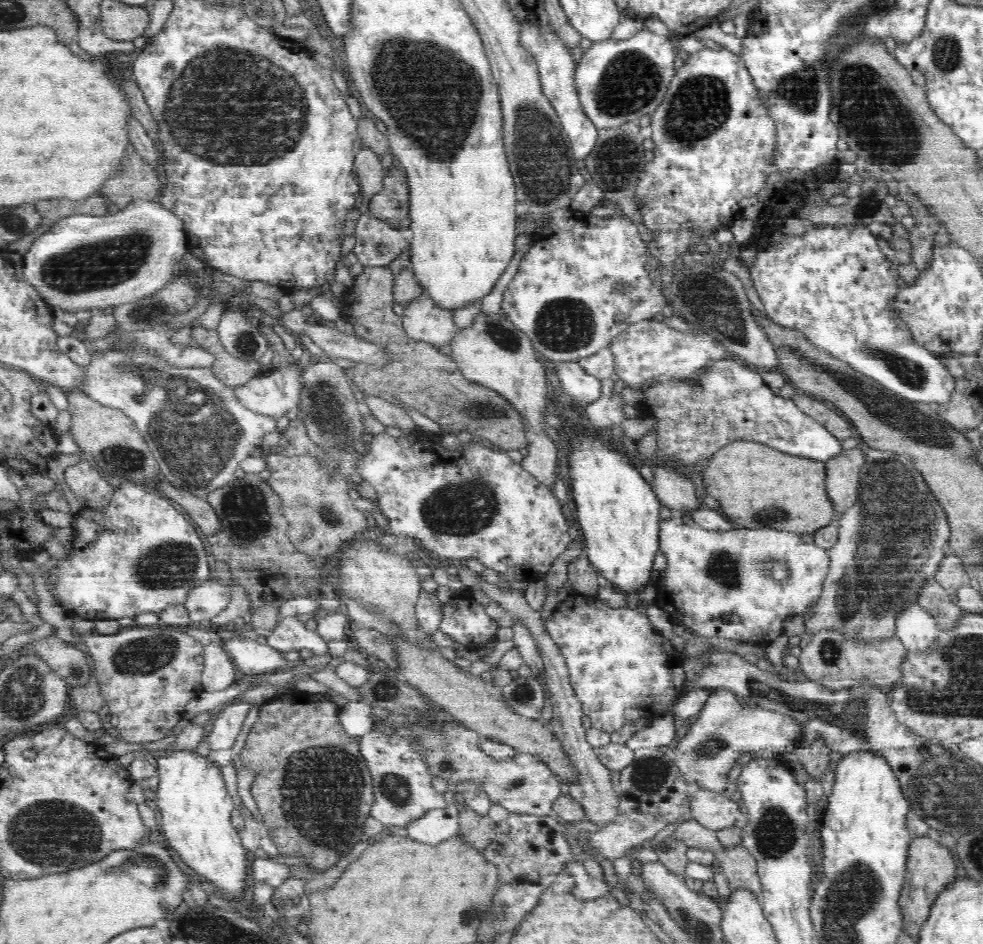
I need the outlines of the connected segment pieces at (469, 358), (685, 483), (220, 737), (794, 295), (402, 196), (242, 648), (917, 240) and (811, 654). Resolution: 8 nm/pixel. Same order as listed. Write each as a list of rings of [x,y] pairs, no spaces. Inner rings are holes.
[[[480,312],[472,326],[457,330],[449,346],[452,351],[451,359],[468,381],[492,389],[516,409],[524,421],[524,432],[529,441],[528,455],[522,459],[521,465],[524,470],[550,485],[553,491],[556,486],[556,460],[559,452],[554,442],[544,434],[546,424],[542,424],[542,414],[548,404],[544,386],[546,376],[543,366],[536,358],[530,339],[501,312]]]
[[[658,466],[653,470],[653,478],[651,487],[660,504],[672,510],[673,514],[684,514],[705,506],[696,497],[696,486],[692,479],[676,472],[672,466]]]
[[[244,701],[236,702],[218,715],[206,737],[210,750],[230,750],[236,744],[251,705]]]
[[[818,225],[801,236],[784,235],[774,243],[762,240],[756,245],[756,255],[748,269],[766,315],[775,324],[795,328],[813,346],[850,364],[857,372],[866,374],[906,401],[935,406],[946,404],[950,399],[955,376],[936,356],[914,345],[908,329],[888,313],[900,280],[893,263],[880,251],[877,237],[867,226]]]
[[[392,166],[392,169],[385,172],[381,190],[369,199],[369,215],[385,220],[396,229],[409,228],[409,192],[403,167]]]
[[[238,634],[221,645],[244,674],[260,675],[292,666],[292,662],[281,655],[282,651],[250,634]]]
[[[914,193],[910,197],[908,206],[910,215],[915,220],[915,225],[909,231],[909,238],[913,251],[911,252],[912,263],[917,270],[925,271],[933,261],[934,234],[938,233],[942,226],[935,219],[935,215],[929,212],[929,208],[920,201],[920,195]]]
[[[822,629],[808,639],[808,644],[801,650],[798,663],[809,681],[814,681],[828,690],[849,688],[862,679],[889,689],[902,685],[902,664],[906,662],[907,656],[906,647],[896,636],[872,644],[861,644],[857,638],[845,640],[845,636],[841,636],[836,629]]]

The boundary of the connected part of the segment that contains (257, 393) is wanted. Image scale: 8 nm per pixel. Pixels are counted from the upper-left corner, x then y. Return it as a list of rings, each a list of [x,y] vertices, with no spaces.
[[[302,363],[273,368],[247,384],[232,387],[233,396],[247,409],[266,417],[280,417],[295,408],[304,384]]]

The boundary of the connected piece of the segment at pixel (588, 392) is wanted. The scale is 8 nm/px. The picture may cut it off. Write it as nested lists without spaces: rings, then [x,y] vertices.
[[[578,361],[555,363],[556,375],[560,379],[562,394],[585,402],[587,405],[596,402],[605,389],[605,382],[586,374]]]

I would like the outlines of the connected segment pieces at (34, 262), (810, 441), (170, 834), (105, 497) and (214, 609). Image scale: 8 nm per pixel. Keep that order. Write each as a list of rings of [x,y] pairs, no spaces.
[[[133,199],[124,209],[119,211],[109,212],[109,214],[96,216],[90,214],[75,214],[62,220],[55,222],[44,234],[41,234],[31,245],[28,252],[23,256],[23,278],[28,284],[31,284],[37,291],[40,297],[46,302],[46,304],[54,307],[59,307],[63,311],[68,313],[76,313],[77,311],[97,311],[104,310],[108,307],[121,306],[122,304],[129,304],[130,302],[136,302],[141,300],[149,294],[158,292],[161,288],[164,288],[166,284],[172,280],[172,270],[174,270],[174,264],[179,259],[182,260],[182,256],[189,252],[186,246],[186,240],[188,236],[184,231],[184,221],[180,220],[172,211],[167,207],[162,206],[159,201],[155,199]]]
[[[723,359],[710,360],[712,370],[708,376],[700,380],[698,386],[690,386],[678,380],[666,380],[646,392],[648,404],[644,404],[644,410],[648,410],[652,418],[658,422],[658,456],[666,456],[672,464],[682,464],[686,468],[700,466],[706,469],[706,464],[714,454],[724,449],[726,444],[735,441],[755,441],[784,453],[824,463],[842,452],[843,447],[838,438],[835,438],[823,424],[808,416],[792,399],[774,394],[756,374],[756,370],[752,370],[744,362]]]
[[[178,749],[157,754],[157,775],[160,779],[157,789],[151,793],[160,809],[160,822],[169,848],[174,848],[186,865],[194,868],[200,876],[210,880],[216,888],[220,888],[230,898],[242,898],[244,878],[246,878],[246,854],[241,844],[239,832],[231,822],[234,802],[226,790],[221,767],[207,757],[202,757],[194,750]]]
[[[80,461],[64,470],[65,482],[77,497],[84,499],[84,506],[92,509],[106,508],[111,501],[114,487],[108,483],[93,463]]]
[[[210,578],[194,588],[185,600],[192,625],[207,626],[232,600],[233,588],[226,587],[216,578]]]

